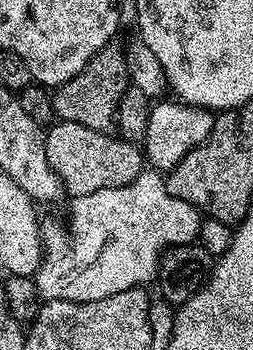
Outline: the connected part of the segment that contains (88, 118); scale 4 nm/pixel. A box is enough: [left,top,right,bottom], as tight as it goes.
[54,46,129,132]

